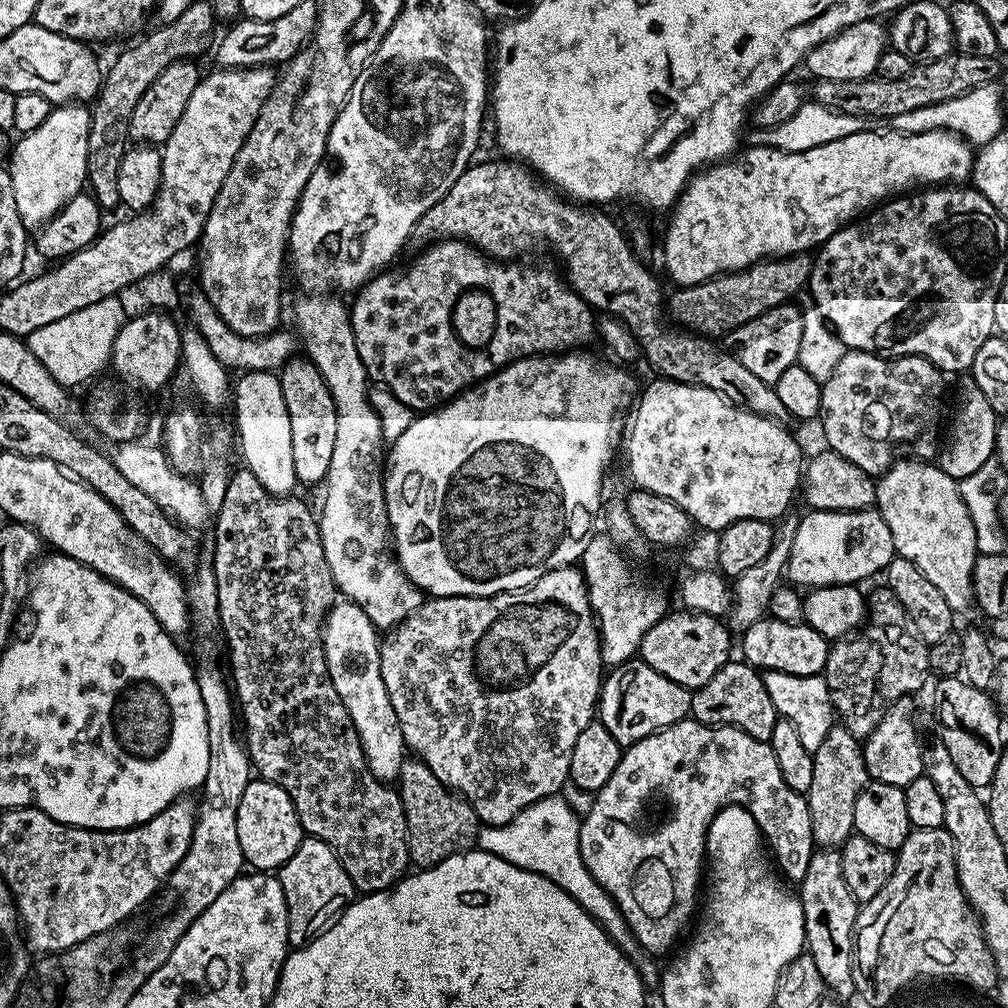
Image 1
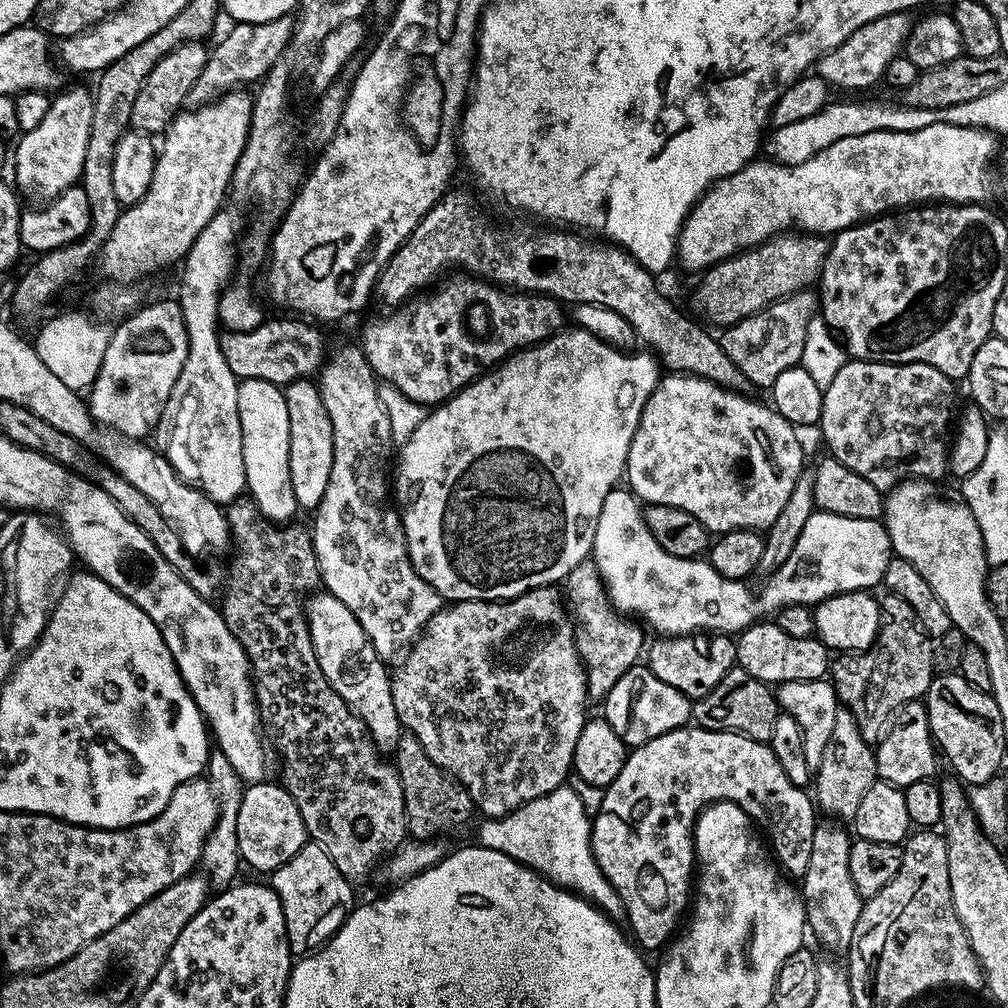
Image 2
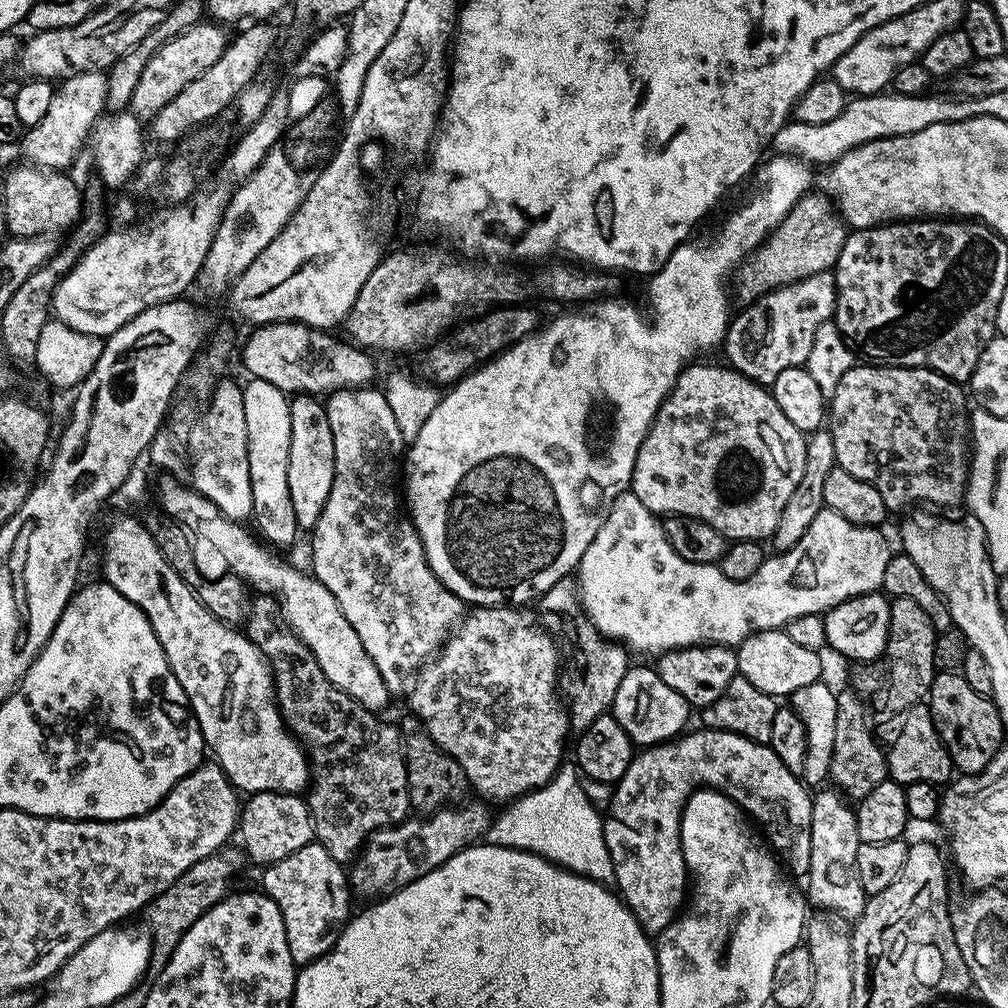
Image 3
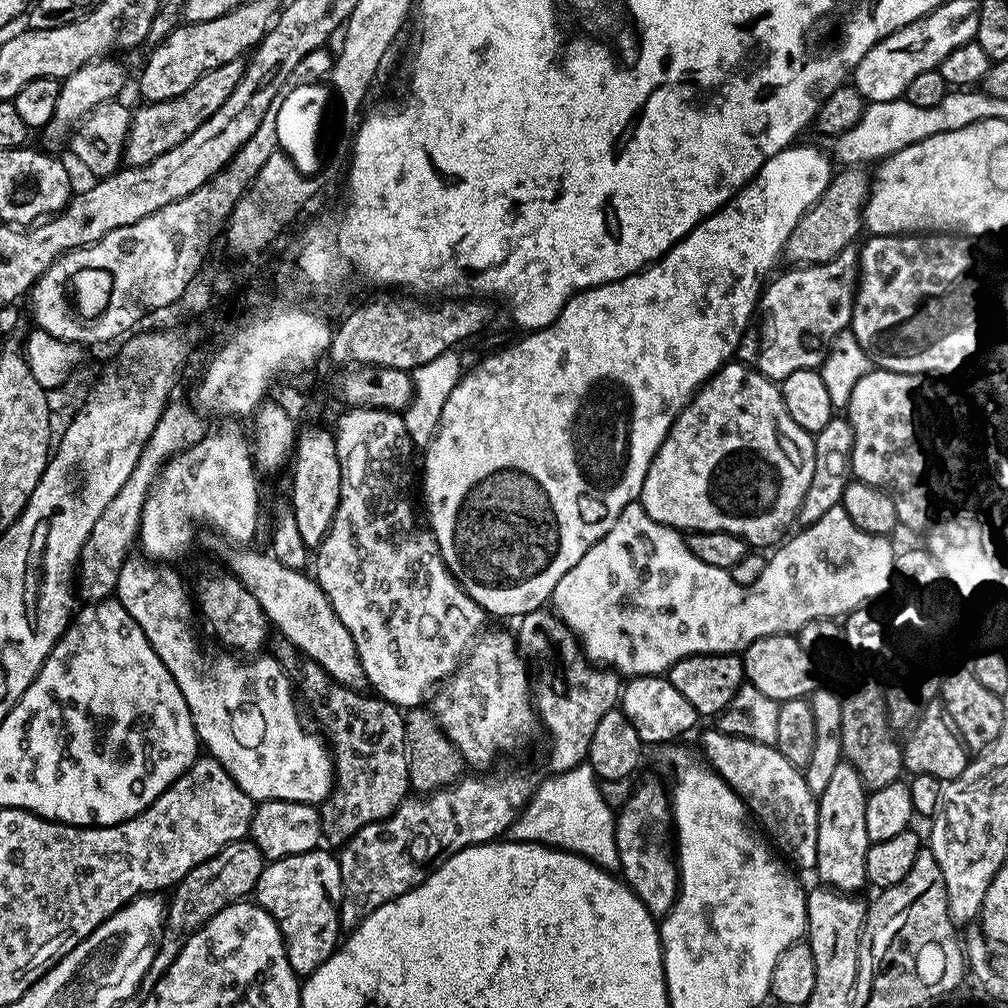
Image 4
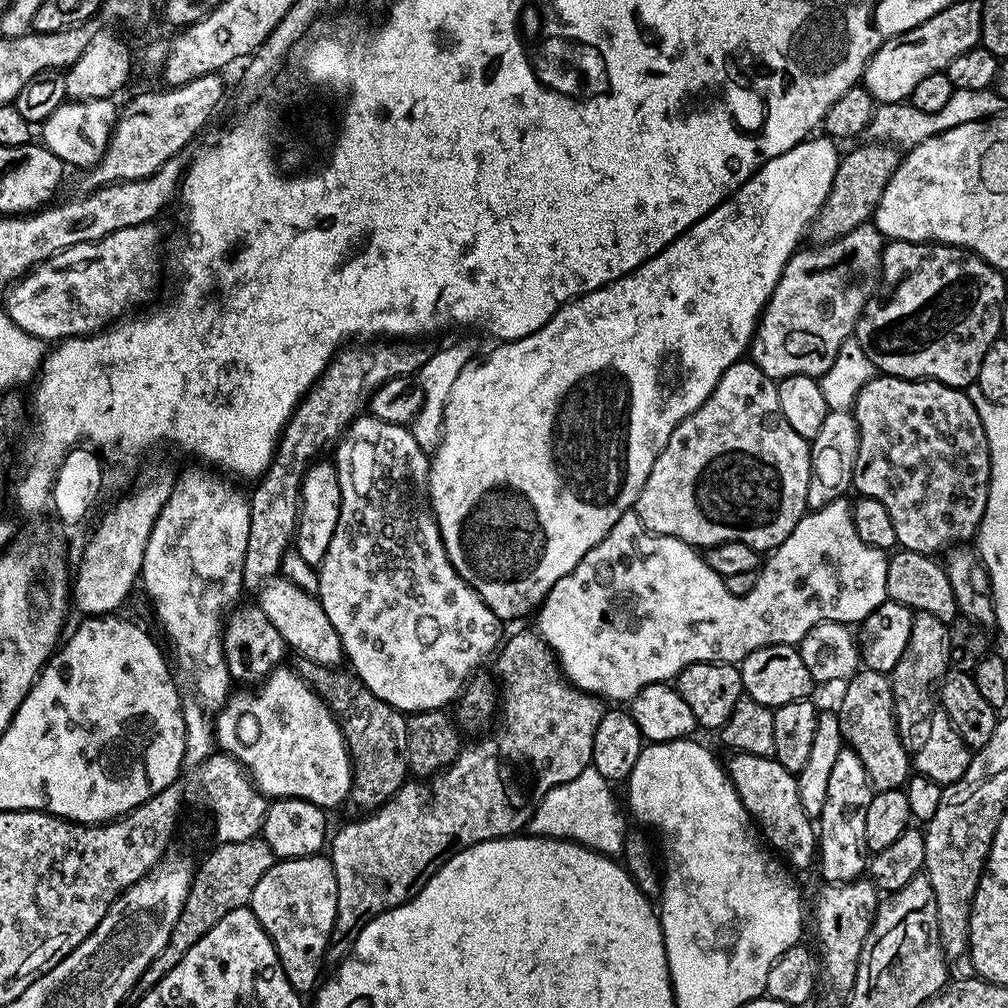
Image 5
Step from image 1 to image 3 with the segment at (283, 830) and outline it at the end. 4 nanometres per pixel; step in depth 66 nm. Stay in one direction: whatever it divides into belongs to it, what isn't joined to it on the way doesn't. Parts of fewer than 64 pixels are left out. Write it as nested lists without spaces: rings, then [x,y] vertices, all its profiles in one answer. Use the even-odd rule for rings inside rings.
[[[254,792],[243,801],[238,821],[238,840],[249,861],[259,866],[276,864],[282,858],[313,843],[312,816],[308,805],[291,792]]]

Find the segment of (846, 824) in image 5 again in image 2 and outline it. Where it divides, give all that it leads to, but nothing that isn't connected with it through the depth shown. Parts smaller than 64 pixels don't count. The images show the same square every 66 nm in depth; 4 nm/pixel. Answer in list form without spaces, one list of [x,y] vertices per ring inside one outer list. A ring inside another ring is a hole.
[[[836,822],[817,823],[810,850],[810,866],[806,866],[806,874],[802,877],[807,931],[816,935],[817,942],[828,954],[844,954],[852,947],[854,926],[858,926],[862,907],[862,898],[858,890],[854,890],[854,882],[850,882],[850,846],[853,837],[839,826],[844,827]]]

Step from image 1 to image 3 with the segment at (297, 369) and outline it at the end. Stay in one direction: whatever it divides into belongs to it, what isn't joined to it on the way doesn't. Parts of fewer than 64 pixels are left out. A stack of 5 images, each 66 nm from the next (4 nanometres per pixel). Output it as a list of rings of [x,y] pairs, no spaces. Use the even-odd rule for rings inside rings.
[[[296,394],[290,400],[290,448],[289,448],[289,498],[294,504],[294,515],[300,530],[316,527],[318,518],[326,506],[330,486],[336,477],[334,470],[334,434],[330,434],[328,409],[311,394]]]

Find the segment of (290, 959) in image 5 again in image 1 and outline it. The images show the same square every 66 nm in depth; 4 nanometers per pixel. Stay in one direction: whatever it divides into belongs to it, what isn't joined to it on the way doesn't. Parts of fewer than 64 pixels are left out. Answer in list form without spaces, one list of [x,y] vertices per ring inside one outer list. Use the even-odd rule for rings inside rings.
[[[305,838],[298,850],[278,870],[282,894],[286,898],[288,943],[293,949],[302,948],[319,936],[357,895],[336,851],[326,842]]]

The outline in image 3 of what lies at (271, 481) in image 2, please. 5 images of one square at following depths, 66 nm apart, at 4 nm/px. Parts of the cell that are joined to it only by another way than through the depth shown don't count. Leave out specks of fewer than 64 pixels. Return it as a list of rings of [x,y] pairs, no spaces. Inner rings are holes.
[[[253,377],[243,385],[247,430],[247,457],[250,467],[252,518],[256,520],[257,533],[273,547],[288,546],[300,534],[294,504],[289,498],[289,448],[290,448],[290,402],[287,395],[276,386]]]

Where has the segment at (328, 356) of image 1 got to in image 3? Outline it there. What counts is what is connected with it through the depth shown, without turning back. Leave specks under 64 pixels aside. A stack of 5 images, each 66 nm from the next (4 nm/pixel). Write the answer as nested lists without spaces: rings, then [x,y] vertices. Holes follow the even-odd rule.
[[[344,388],[327,397],[330,434],[334,434],[336,477],[330,486],[326,506],[316,527],[310,532],[311,571],[337,599],[342,613],[377,666],[382,681],[392,694],[397,694],[400,691],[403,693],[416,673],[444,647],[444,641],[464,619],[466,604],[446,590],[434,570],[430,570],[424,543],[402,507],[402,492],[396,489],[396,475],[402,472],[406,441],[402,438],[402,430],[398,430],[398,422],[394,418],[394,410],[390,410],[387,395],[375,388]]]

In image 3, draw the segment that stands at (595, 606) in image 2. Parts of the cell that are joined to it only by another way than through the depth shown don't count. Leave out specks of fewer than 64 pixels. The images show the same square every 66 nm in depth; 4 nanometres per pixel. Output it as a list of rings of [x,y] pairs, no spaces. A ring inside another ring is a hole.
[[[562,579],[549,592],[539,597],[538,608],[560,608],[560,614],[567,618],[569,624],[566,630],[568,650],[580,674],[580,684],[569,703],[569,725],[576,730],[583,730],[594,722],[595,718],[605,715],[611,709],[614,696],[618,692],[622,678],[632,666],[628,660],[629,651],[620,643],[601,636],[593,626],[592,620],[582,614],[582,605],[575,587],[568,585],[567,579]]]

